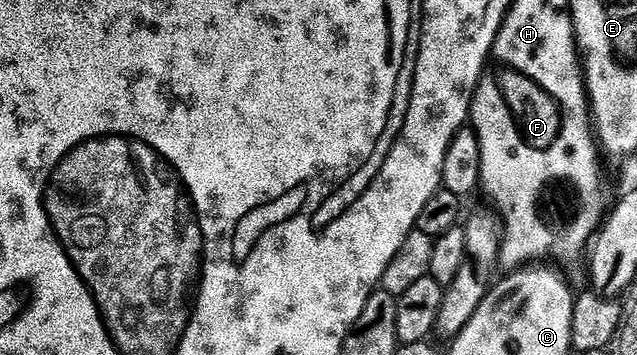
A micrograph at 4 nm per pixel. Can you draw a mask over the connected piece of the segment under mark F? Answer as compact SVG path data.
M505 61L496 62L487 71L484 80L501 93L501 101L505 102L513 129L516 130L517 142L525 146L531 155L551 152L564 129L562 104L554 100L542 84L524 72L518 72L518 68L511 67Z

